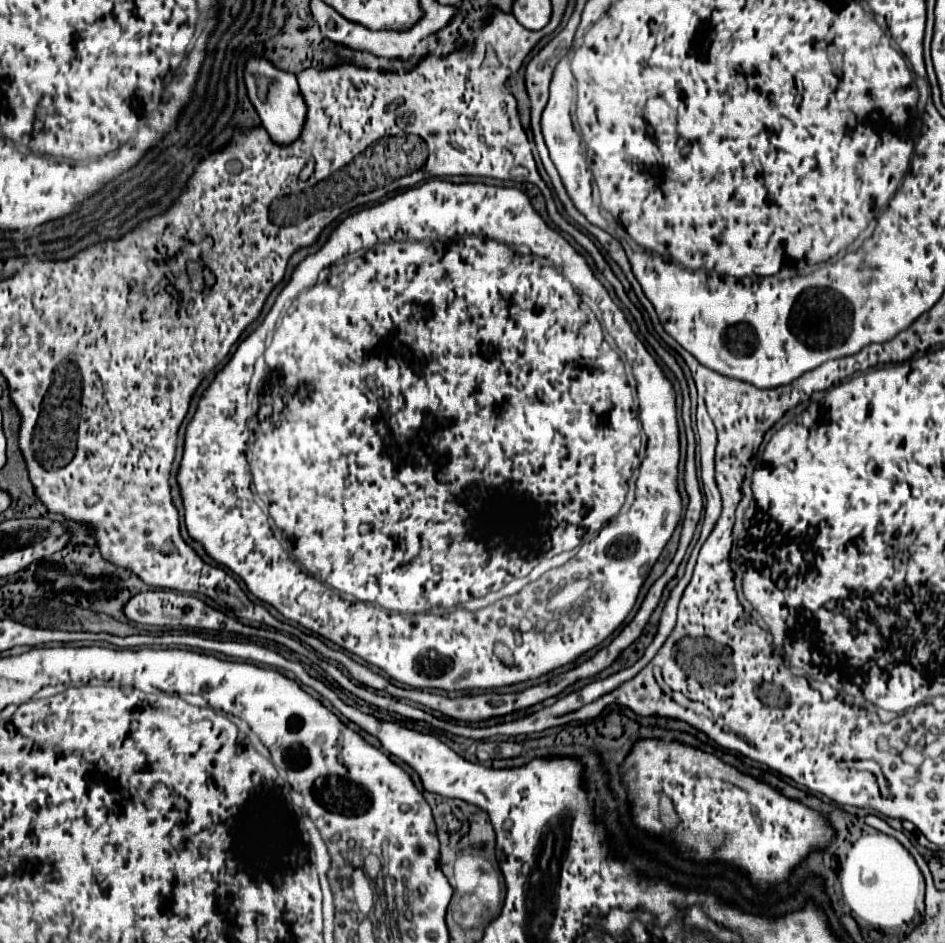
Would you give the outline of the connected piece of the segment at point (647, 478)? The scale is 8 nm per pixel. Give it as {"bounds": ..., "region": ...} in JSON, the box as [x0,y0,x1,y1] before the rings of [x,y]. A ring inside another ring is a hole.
{"bounds":[176,180,682,692],"region":[[[428,180],[416,188],[396,194],[388,202],[350,214],[330,232],[326,244],[314,256],[304,258],[302,264],[294,268],[288,284],[280,292],[264,322],[240,342],[230,362],[216,372],[214,382],[202,392],[196,414],[186,426],[184,456],[176,480],[184,504],[188,536],[194,542],[200,542],[212,560],[240,576],[258,600],[272,604],[284,618],[298,622],[322,638],[328,638],[406,686],[420,690],[438,688],[444,692],[470,692],[536,680],[578,660],[582,654],[602,644],[616,628],[620,628],[632,612],[648,572],[682,520],[678,462],[680,432],[676,420],[674,386],[664,376],[646,346],[636,338],[624,312],[614,304],[604,284],[594,276],[586,258],[576,252],[562,234],[550,228],[532,208],[530,198],[514,186]],[[346,254],[352,256],[344,264],[334,264],[338,258],[346,258]],[[326,266],[330,266],[328,276],[318,282],[318,274],[322,274]],[[258,361],[266,367],[264,396],[268,394],[264,414],[260,416],[252,412],[246,397]],[[274,394],[282,394],[280,412],[274,410]],[[252,434],[254,448],[250,448],[248,464],[246,447]],[[643,435],[646,437],[645,457],[640,460]],[[635,469],[639,470],[639,475],[634,504],[626,514],[620,514],[629,491],[628,481]],[[563,553],[566,553],[566,559],[576,554],[576,580],[566,584],[566,581],[546,579],[548,585],[555,589],[552,592],[551,588],[546,605],[547,616],[542,616],[543,589],[546,589],[546,584],[542,584],[542,558],[550,559]],[[571,591],[576,592],[577,596],[580,593],[584,596],[576,600],[570,618],[562,620],[566,615],[562,614],[563,608],[556,608],[556,601]],[[496,642],[510,648],[514,666],[506,666],[498,658],[494,652]]]}

